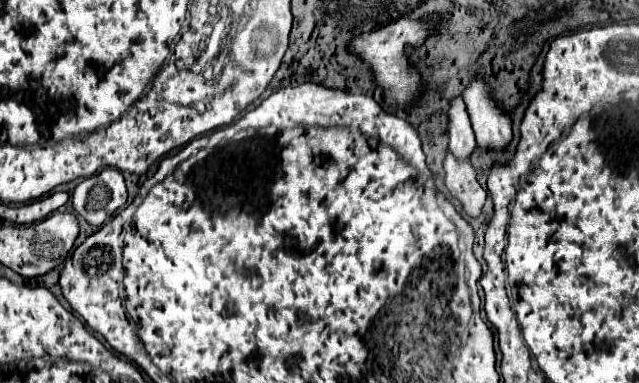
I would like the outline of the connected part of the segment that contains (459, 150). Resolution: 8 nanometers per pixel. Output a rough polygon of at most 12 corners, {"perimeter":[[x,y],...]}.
{"perimeter":[[463,98],[449,102],[449,150],[469,158],[475,132]]}

